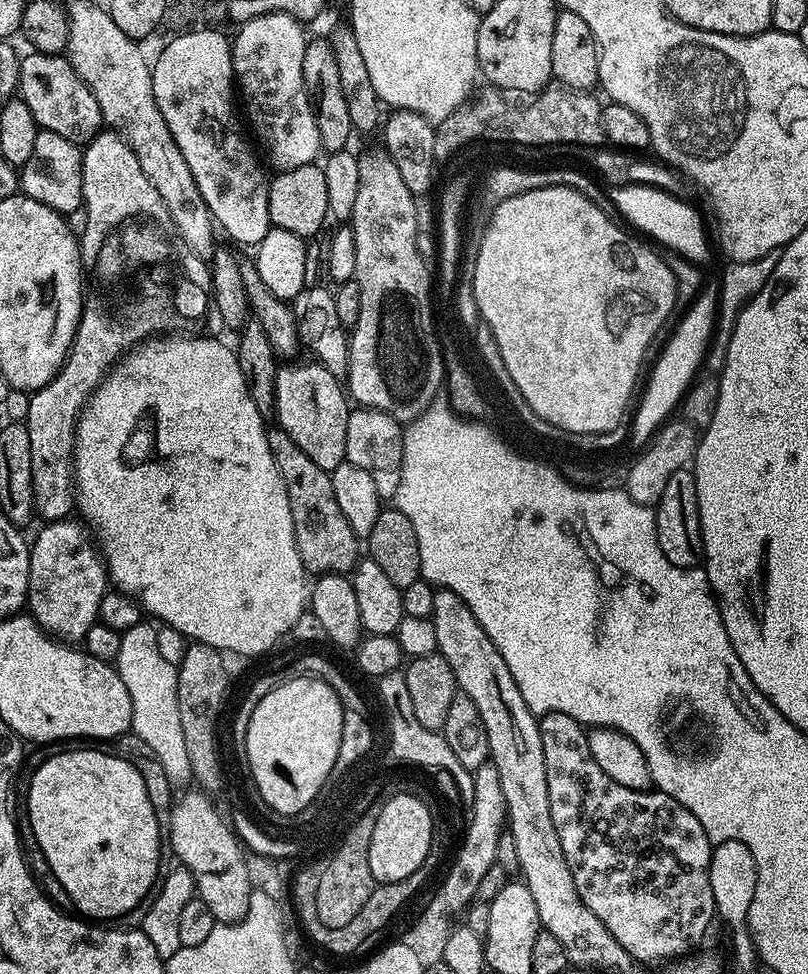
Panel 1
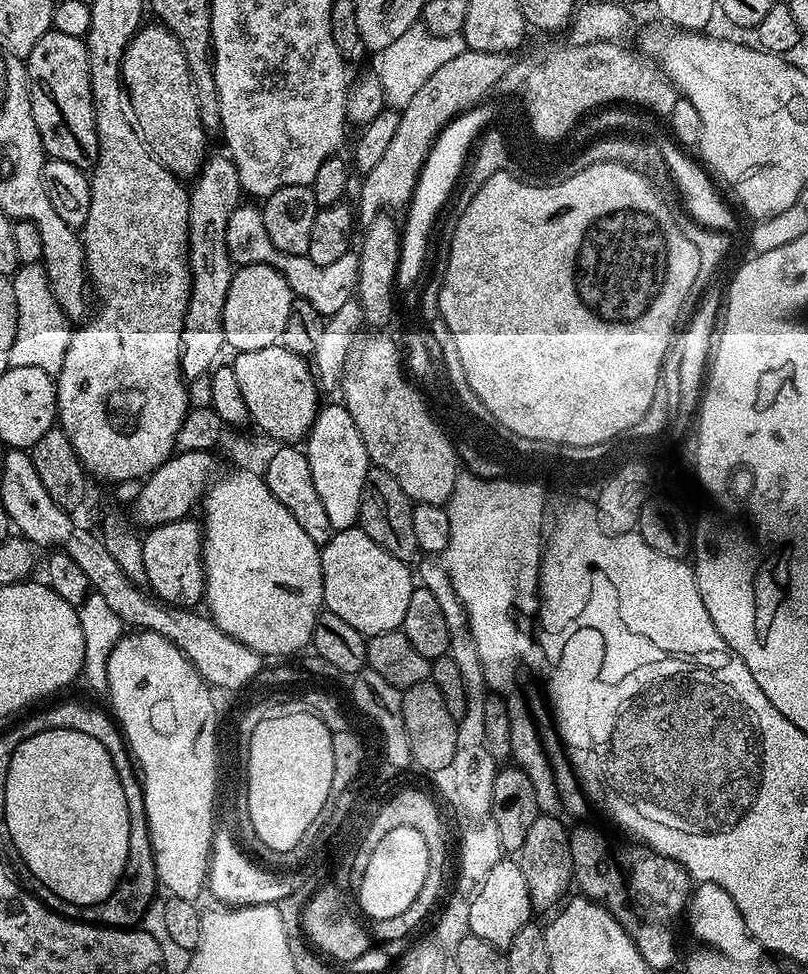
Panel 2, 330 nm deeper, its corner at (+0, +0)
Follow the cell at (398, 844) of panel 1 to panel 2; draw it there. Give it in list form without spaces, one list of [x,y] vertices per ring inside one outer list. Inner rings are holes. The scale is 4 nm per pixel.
[[[398,826],[390,830],[390,834],[382,837],[382,842],[374,846],[374,854],[370,854],[370,863],[366,865],[366,874],[358,882],[358,908],[369,921],[395,918],[402,914],[418,898],[418,890],[422,890],[422,882],[427,876],[430,866],[428,838],[425,833],[414,826]]]

